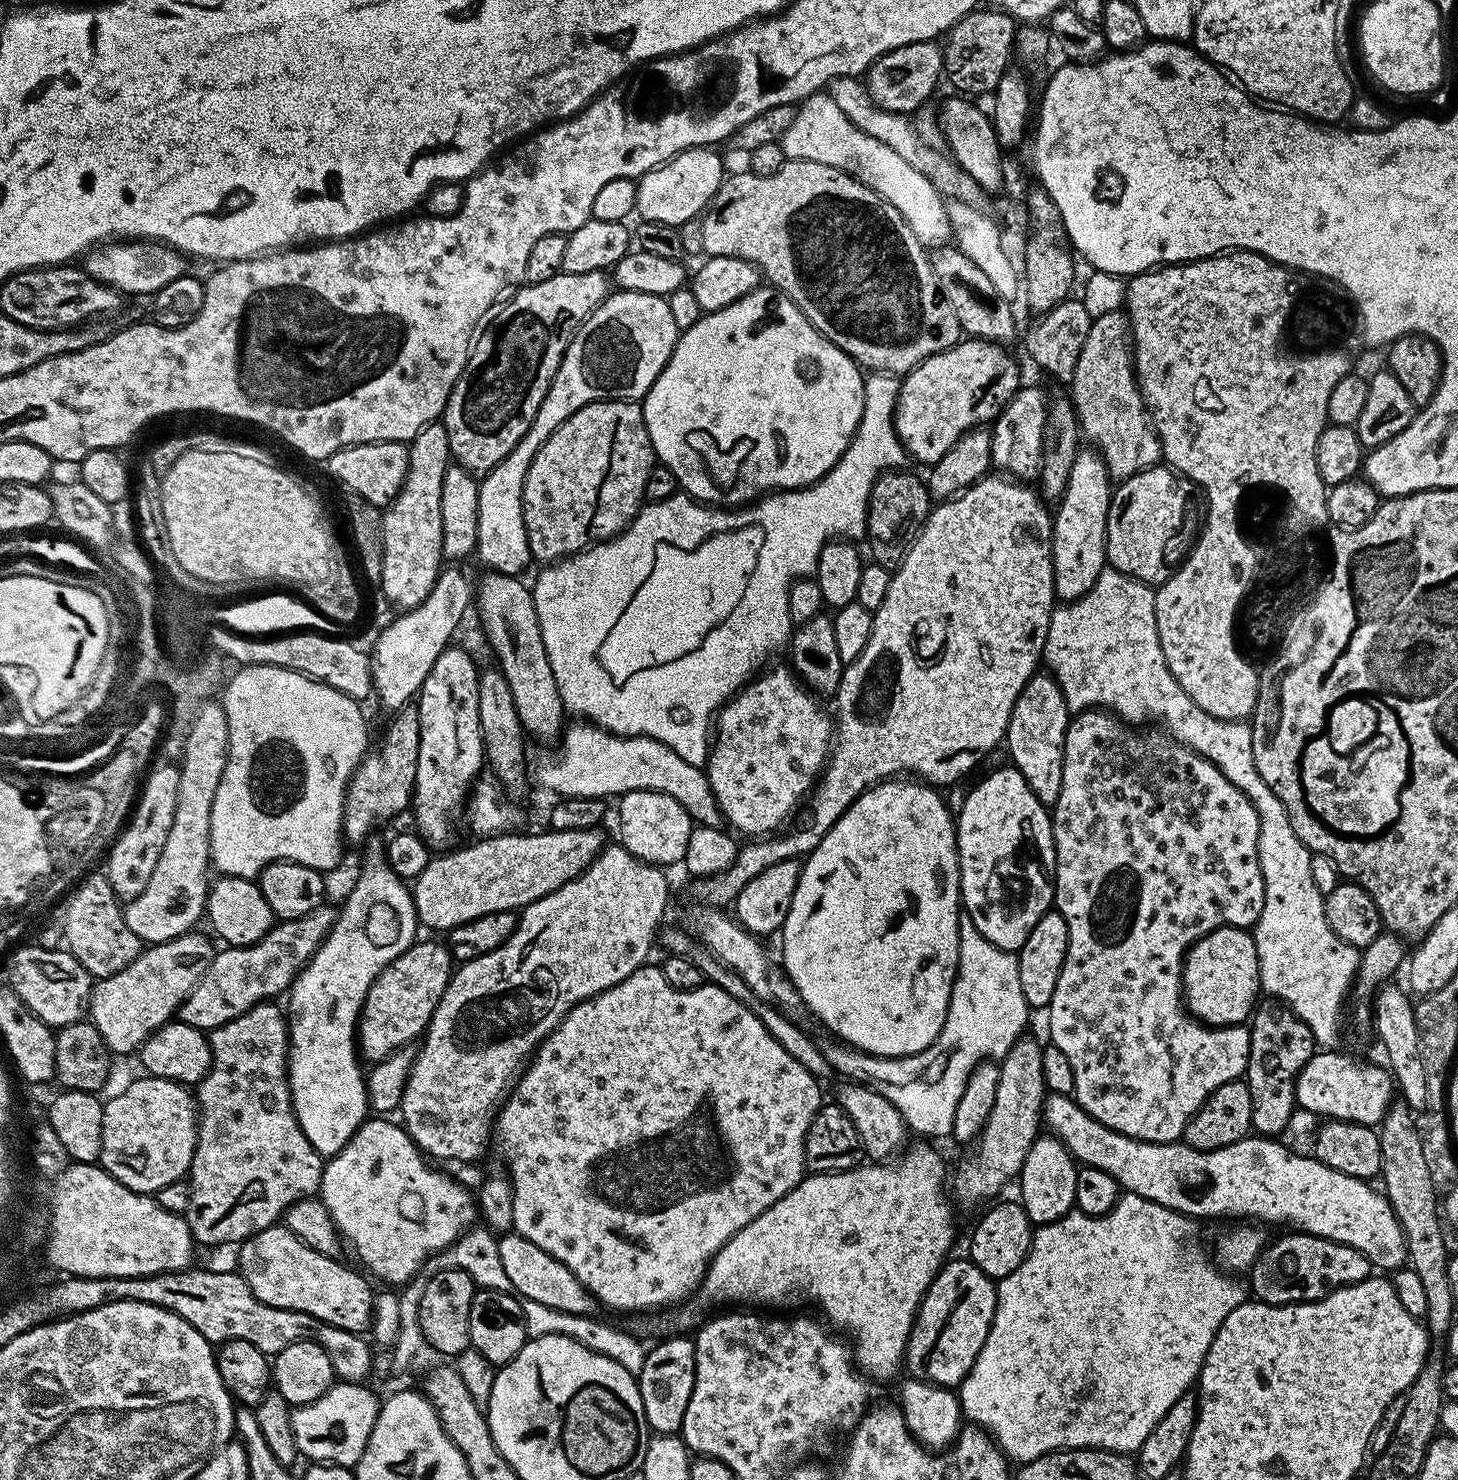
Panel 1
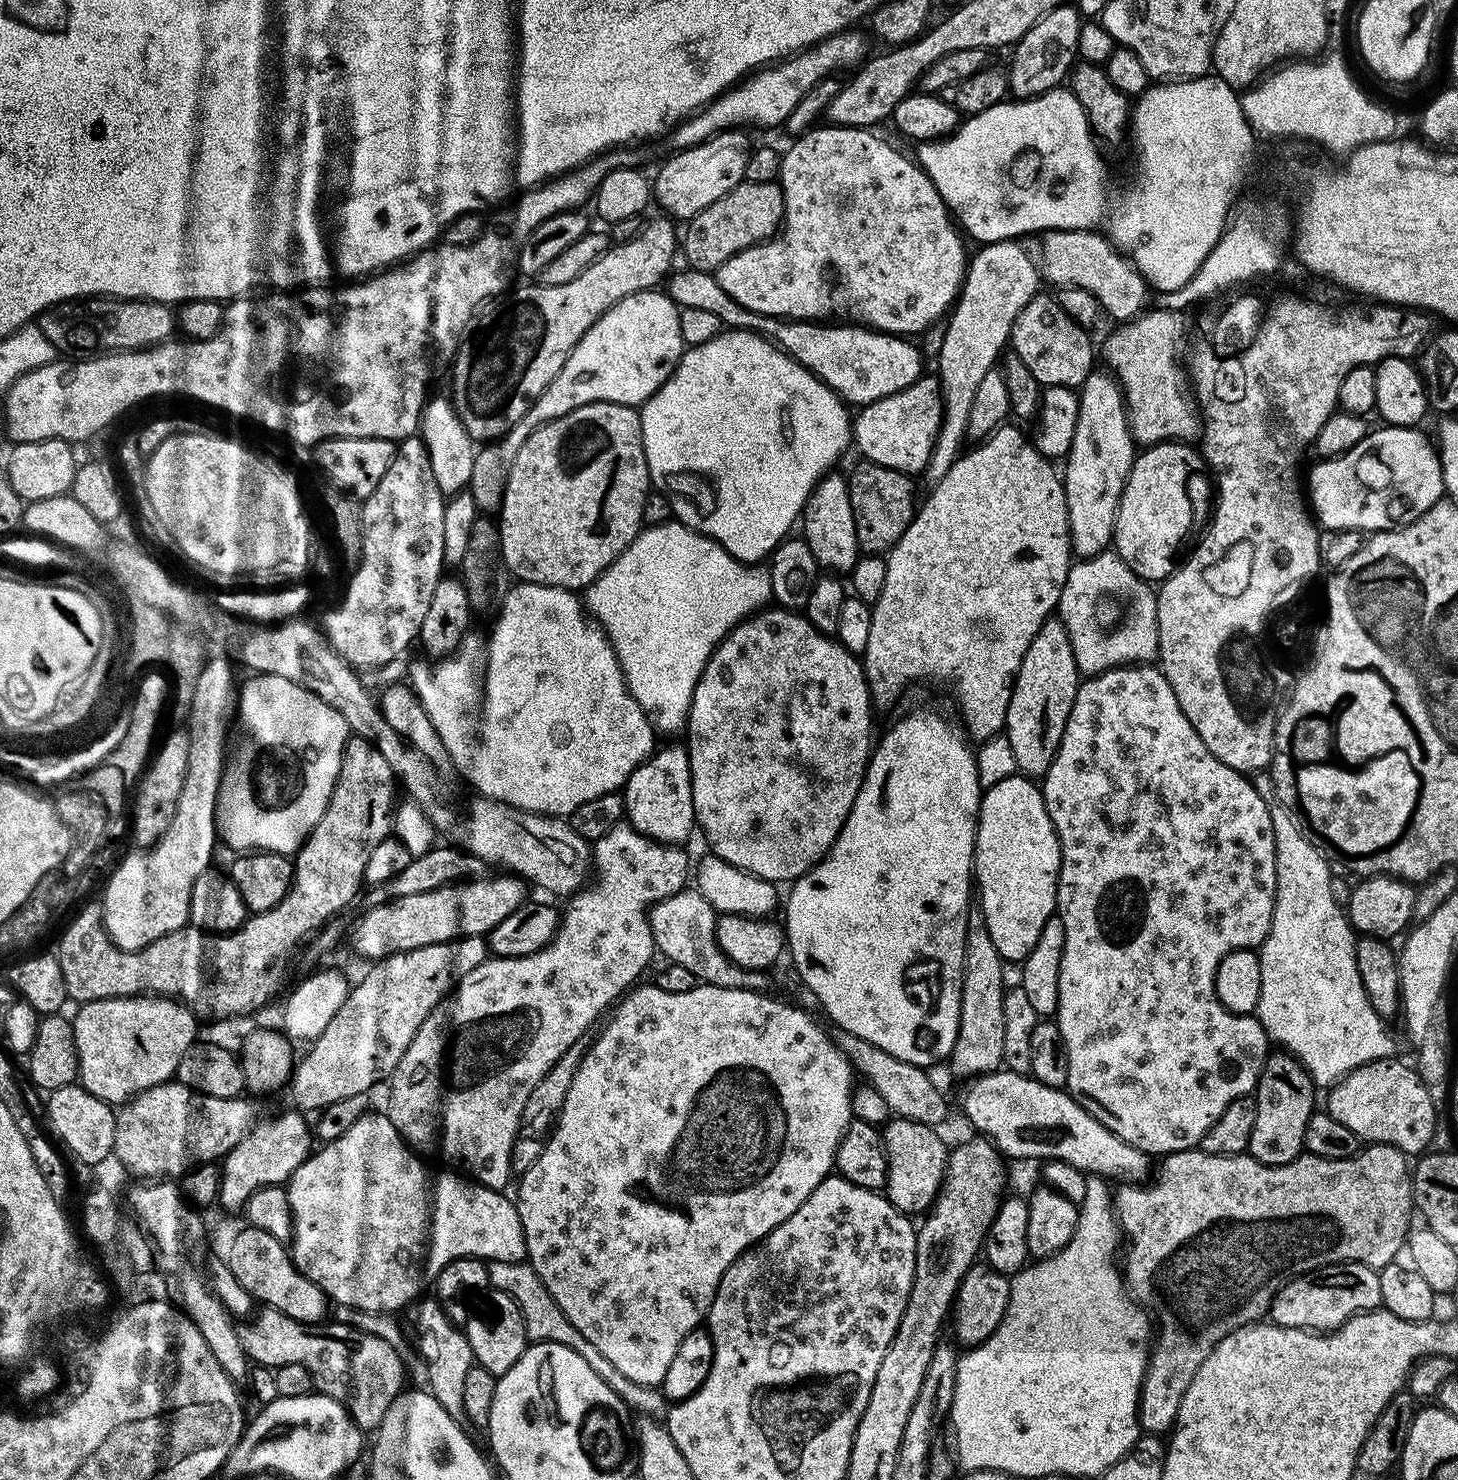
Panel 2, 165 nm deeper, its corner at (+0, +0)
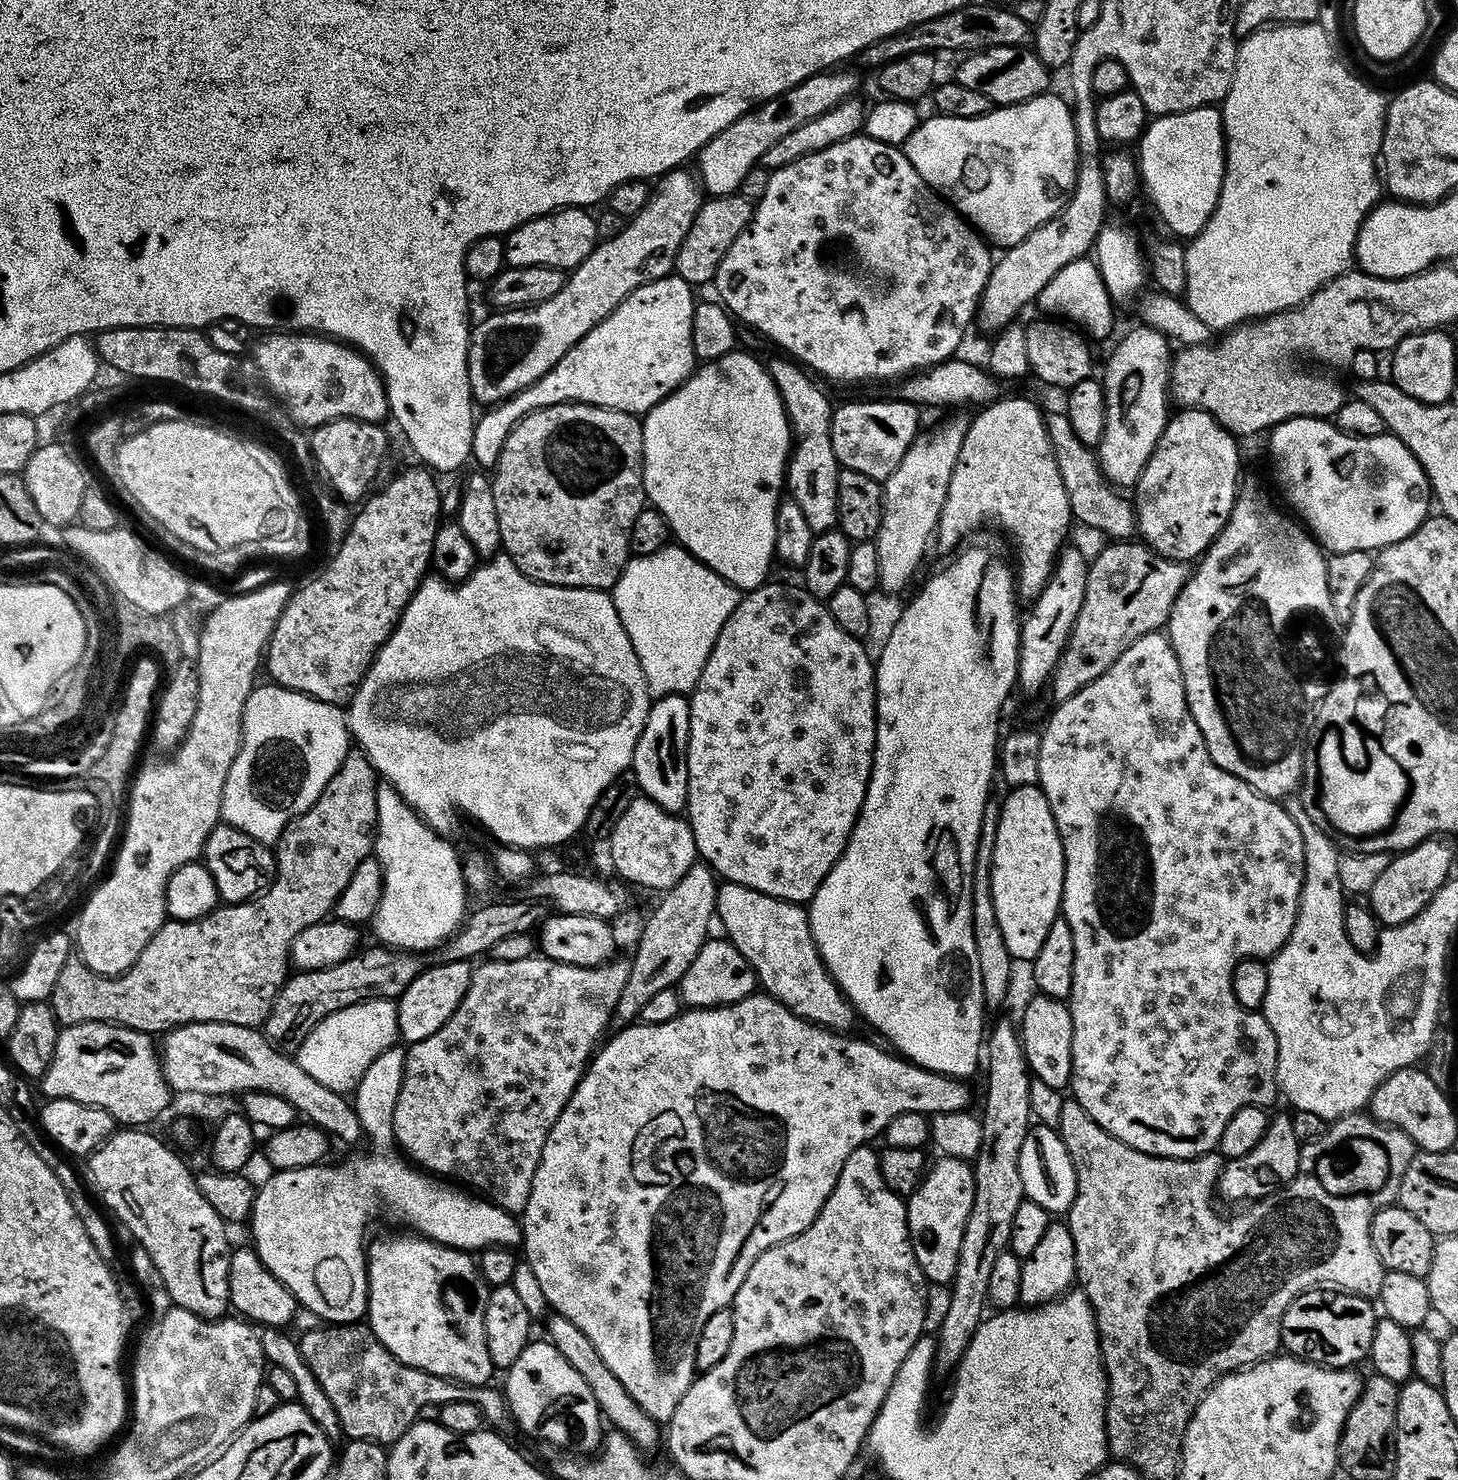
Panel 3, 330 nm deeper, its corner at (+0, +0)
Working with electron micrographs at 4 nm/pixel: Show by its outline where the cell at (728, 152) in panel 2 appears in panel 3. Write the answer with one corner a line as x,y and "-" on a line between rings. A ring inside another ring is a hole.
825,70
814,74
781,96
768,100
742,118
730,122
726,130
714,134
714,138
710,138
710,142
700,148
694,160
703,191
709,197
739,193
742,178
746,178
746,174
750,174
750,170
761,163
763,154
774,142
781,141
790,131
797,130
798,126
810,122
812,118
833,110
844,100
853,99
857,95
856,76
852,72
840,71
844,70

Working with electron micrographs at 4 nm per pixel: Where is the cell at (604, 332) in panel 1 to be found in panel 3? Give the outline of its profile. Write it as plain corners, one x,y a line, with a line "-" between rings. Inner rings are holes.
675,274
643,284
638,290
634,290
605,320
598,322
598,326
594,326
594,330
586,334
586,338
578,341
550,371
542,374
538,382
514,394
509,400
481,411
484,413
475,417
472,425
471,459
477,460
481,469
495,469
502,454
502,446
506,446
506,438
510,438
510,430
514,430
514,426
518,426
522,418
539,408
571,403
596,404
600,408
643,414
665,400
682,381
692,375
698,364
692,345
692,315
697,306
697,301
692,300
692,292
693,285

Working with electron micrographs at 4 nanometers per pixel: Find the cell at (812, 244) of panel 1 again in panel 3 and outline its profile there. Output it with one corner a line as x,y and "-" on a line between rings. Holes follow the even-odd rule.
739,194
705,199
698,214
694,214
694,223
690,225
686,238
682,238
682,246
678,246
675,275
693,286
711,285
722,258
726,258
726,250
734,246
734,238
738,238
740,231
751,222
753,207
753,201

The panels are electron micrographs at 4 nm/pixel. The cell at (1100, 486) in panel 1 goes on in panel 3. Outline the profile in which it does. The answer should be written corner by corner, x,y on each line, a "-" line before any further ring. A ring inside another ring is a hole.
1132,328
1116,344
1104,364
1106,426
1098,445
1098,459
1104,477
1121,489
1131,489
1138,482
1162,430
1168,425
1173,345
1156,329

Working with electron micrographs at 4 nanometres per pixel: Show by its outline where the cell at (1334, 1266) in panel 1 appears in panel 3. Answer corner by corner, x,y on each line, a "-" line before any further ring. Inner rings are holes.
1324,1286
1311,1288
1309,1292
1294,1298
1290,1306
1286,1306
1286,1314
1282,1314
1280,1343
1285,1353
1299,1356
1301,1360
1308,1360
1311,1364
1319,1364
1321,1368
1352,1368
1359,1360
1369,1359
1377,1319
1377,1305
1369,1297
1343,1290
1329,1290

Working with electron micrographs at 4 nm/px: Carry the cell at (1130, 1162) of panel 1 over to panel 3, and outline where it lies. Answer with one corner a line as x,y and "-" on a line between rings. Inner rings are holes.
753,994
742,998
742,1002
734,1002
717,1008
688,1008
681,1011
680,1015
670,1018
670,1022
658,1022
657,1024
633,1022
621,1027
619,1031
620,1033
608,1045
605,1043
593,1055
584,1077
578,1082
572,1097
568,1099
567,1106
562,1110
562,1114
558,1114
554,1126
548,1131
546,1146
542,1146
538,1170
534,1170
534,1182
530,1186
530,1198
522,1213
523,1259
538,1277
538,1286
542,1286
542,1294
546,1298
549,1309
555,1315
570,1318
570,1322
574,1322
574,1326
578,1326
578,1330
582,1330
582,1334
586,1334
586,1338
590,1338
590,1342
594,1342
594,1350
598,1350
598,1354
602,1354
602,1362
606,1362
606,1366
610,1366
614,1378
618,1378
618,1382
622,1382
622,1386
626,1388
626,1394
630,1394
630,1398
634,1398
634,1402
638,1402
638,1406
642,1406
642,1410
646,1410
646,1414
650,1414
650,1418
654,1418
657,1422
666,1422
674,1414
678,1402
682,1402
682,1394
686,1394
686,1390
690,1390
693,1380
698,1375
696,1371
696,1347
698,1346
698,1334
702,1334
702,1326
706,1326
706,1318
710,1318
718,1310
731,1305
734,1294
738,1294
738,1286
742,1286
742,1278
746,1278
746,1270
750,1270
750,1266
754,1266
758,1254
770,1250
770,1246
774,1246
778,1242
802,1234
802,1230
806,1230
806,1226
810,1226
814,1222
814,1218
822,1210
826,1198
830,1198
830,1194
838,1182
838,1174
842,1174
842,1165
845,1164
846,1158
850,1158
851,1152
858,1146
872,1142
875,1136
877,1139
883,1133
885,1126
894,1118
898,1118
898,1114
906,1114
907,1112
925,1114
963,1112
969,1107
968,1103
972,1100
972,1092
964,1085
967,1083
963,1079
944,1076
941,1072
932,1072
928,1068
920,1068
911,1060
903,1059
891,1051
888,1051
889,1053
883,1052
878,1045
871,1044
868,1040
851,1040
848,1034
833,1032
832,1029
824,1028
821,1024
811,1024
809,1020
804,1020
798,1014
794,1014
789,1008
782,1006
782,1002
778,1002
774,997
767,994

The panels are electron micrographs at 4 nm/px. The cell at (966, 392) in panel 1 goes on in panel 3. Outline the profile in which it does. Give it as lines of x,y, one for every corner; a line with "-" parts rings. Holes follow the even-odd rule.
852,400
832,413
834,454
841,468
858,470
883,482
902,462
906,450
916,440
921,409
908,400

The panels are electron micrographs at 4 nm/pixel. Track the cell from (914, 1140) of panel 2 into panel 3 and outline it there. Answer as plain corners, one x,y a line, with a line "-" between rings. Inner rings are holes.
940,1156
931,1161
925,1171
919,1186
907,1197
908,1205
908,1233
912,1239
914,1258
918,1258
918,1266
922,1270
925,1281
929,1285
951,1285
954,1272
958,1266
958,1250
962,1246
962,1234
966,1230
966,1222
970,1218
970,1210
974,1206
974,1174
973,1165
966,1160
959,1160
953,1156

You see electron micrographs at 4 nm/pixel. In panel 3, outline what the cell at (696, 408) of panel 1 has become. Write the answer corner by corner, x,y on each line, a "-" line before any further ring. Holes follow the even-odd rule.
733,350
717,360
705,360
693,371
692,375
680,383
662,402
658,402
649,412
643,413
644,425
644,494
647,503
657,508
666,518
669,533
674,537
675,543
686,549
694,558
698,558
714,574
730,582
737,590
752,592
761,588
769,579
768,571
774,565
774,522
778,514
778,506
782,493
786,488
786,473
788,470
788,457
792,454
792,426
788,421
788,414
784,409
782,398
770,378
767,367
759,364
748,352

